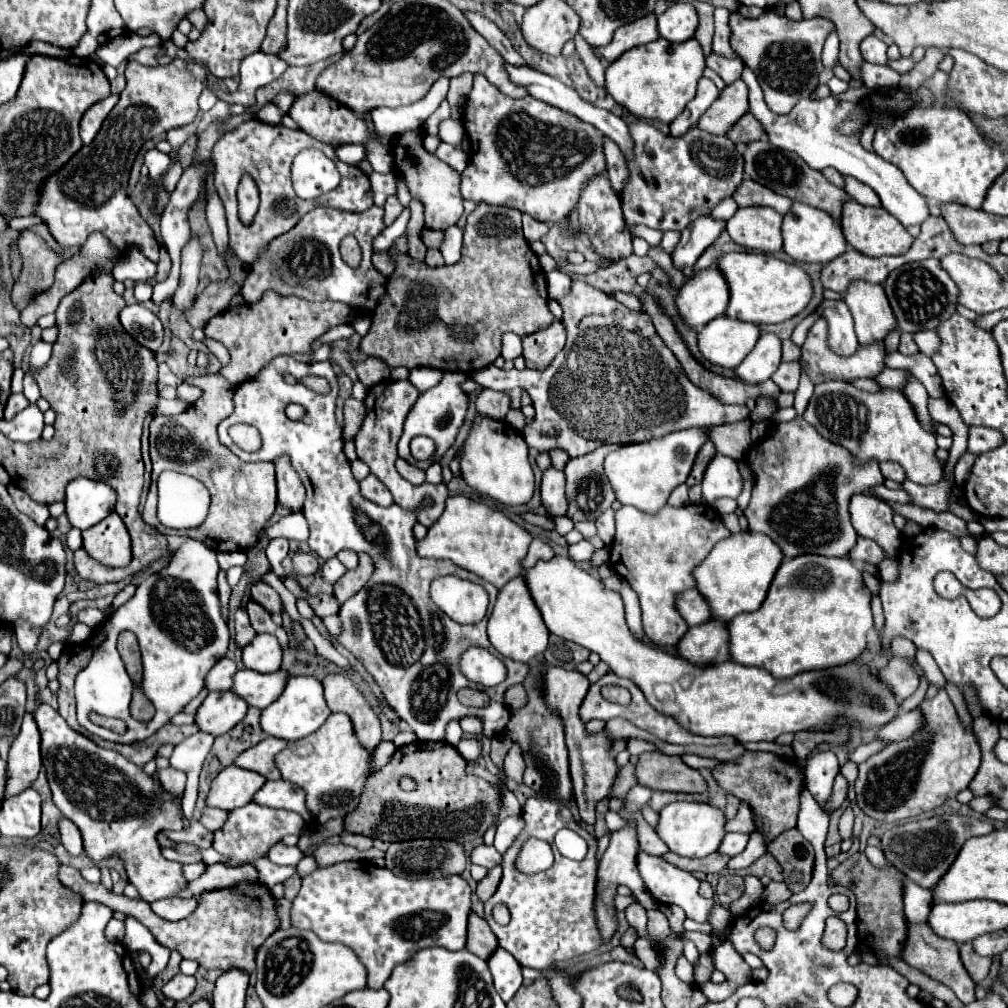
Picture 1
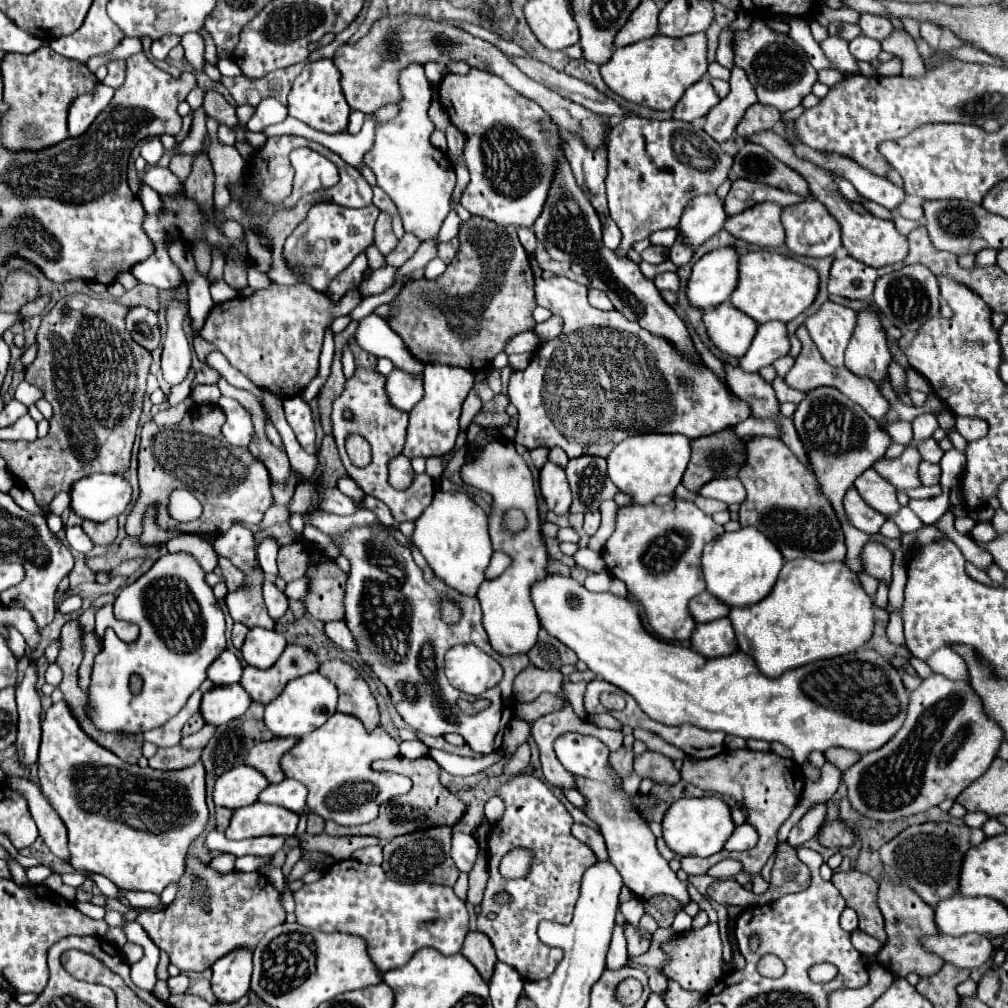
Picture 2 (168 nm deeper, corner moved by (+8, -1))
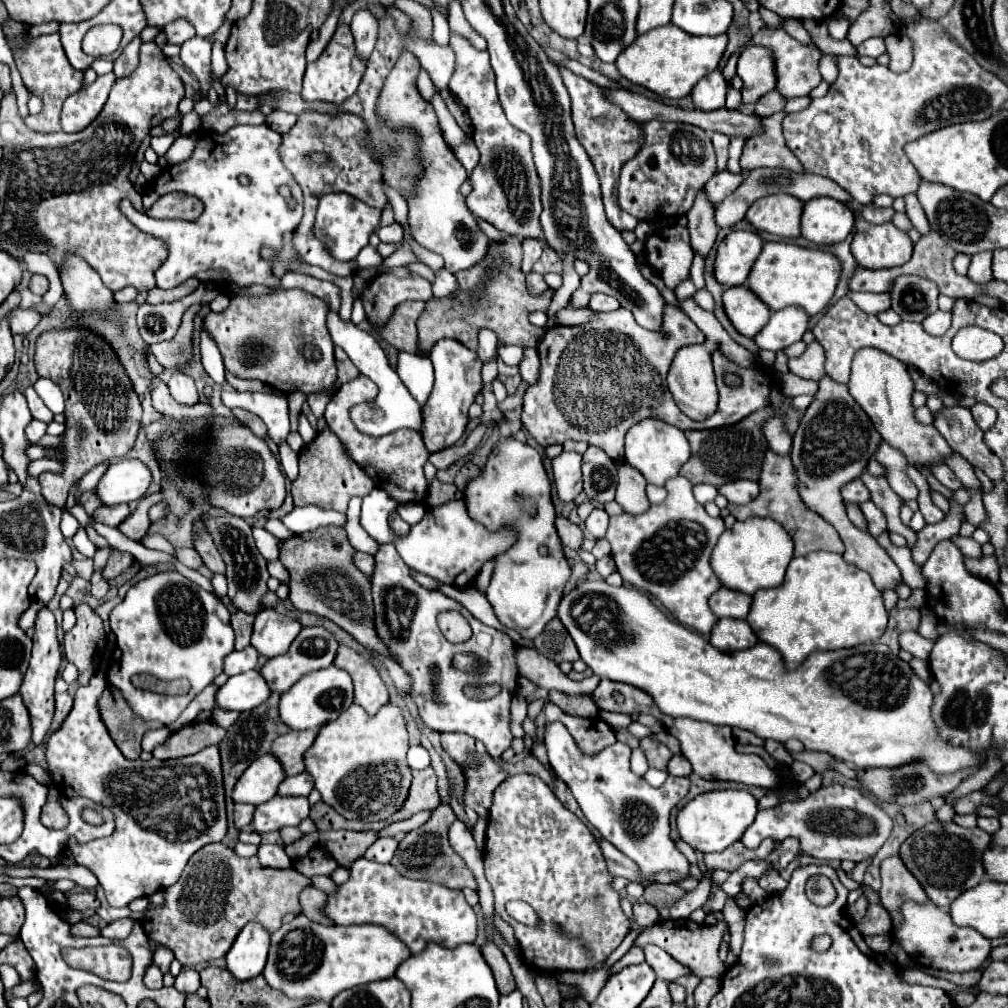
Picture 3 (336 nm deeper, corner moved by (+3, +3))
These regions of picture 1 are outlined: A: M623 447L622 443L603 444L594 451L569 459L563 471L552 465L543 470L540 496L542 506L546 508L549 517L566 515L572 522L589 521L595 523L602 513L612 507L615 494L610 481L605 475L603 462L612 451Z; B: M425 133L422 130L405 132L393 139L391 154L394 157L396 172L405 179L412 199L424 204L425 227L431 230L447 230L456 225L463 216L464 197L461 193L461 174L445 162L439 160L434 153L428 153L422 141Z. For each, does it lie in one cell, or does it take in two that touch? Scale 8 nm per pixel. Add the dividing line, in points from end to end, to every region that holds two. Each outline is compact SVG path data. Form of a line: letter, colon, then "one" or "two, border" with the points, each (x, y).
A: two, border (563, 471), (564, 495), (567, 501), (566, 514)
B: one

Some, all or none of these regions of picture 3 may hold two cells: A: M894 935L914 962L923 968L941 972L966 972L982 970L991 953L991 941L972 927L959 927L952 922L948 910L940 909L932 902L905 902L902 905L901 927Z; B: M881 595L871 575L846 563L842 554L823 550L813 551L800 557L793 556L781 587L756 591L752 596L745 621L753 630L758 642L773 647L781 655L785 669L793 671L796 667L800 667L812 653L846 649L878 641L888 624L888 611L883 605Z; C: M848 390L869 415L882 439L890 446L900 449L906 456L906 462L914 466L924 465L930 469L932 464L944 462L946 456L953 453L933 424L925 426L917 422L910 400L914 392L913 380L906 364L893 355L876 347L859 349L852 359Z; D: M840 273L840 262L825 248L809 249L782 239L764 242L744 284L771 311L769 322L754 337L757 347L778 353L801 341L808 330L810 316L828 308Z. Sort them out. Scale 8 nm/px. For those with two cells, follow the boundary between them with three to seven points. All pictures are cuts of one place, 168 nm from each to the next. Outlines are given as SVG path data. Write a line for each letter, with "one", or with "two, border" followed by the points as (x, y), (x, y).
A: one
B: one
C: one
D: two, border (771, 312), (785, 306), (797, 306), (809, 316)

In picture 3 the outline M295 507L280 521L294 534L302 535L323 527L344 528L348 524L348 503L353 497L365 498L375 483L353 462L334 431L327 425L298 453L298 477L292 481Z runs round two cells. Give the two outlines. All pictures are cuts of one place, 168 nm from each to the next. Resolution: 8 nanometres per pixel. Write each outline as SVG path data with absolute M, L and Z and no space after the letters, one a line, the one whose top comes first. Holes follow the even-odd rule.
M329 425L299 451L298 477L292 482L291 495L295 506L315 505L341 513L347 512L351 498L365 498L375 487L374 481L347 456L343 443Z
M315 505L295 506L291 513L280 519L290 531L297 535L329 526L344 528L348 520L346 513L321 509Z

